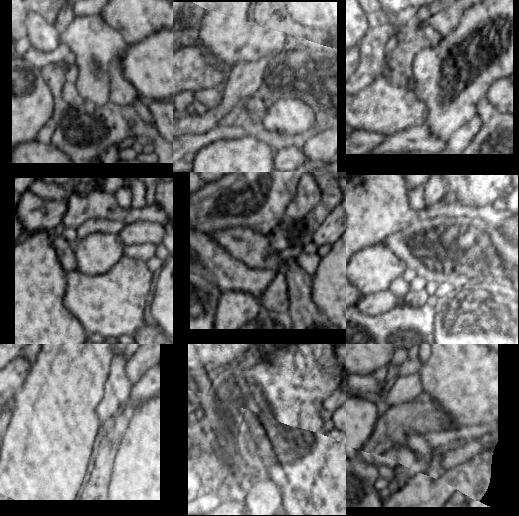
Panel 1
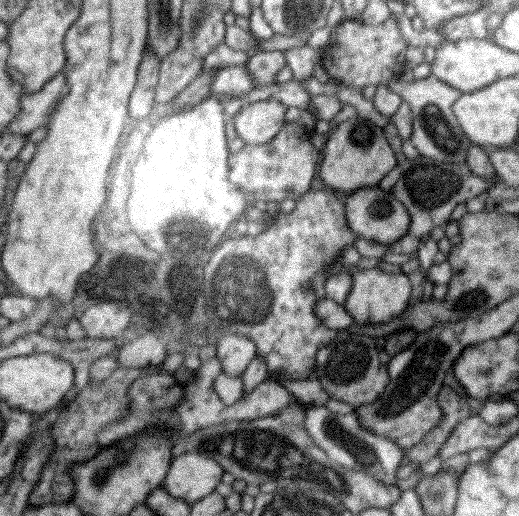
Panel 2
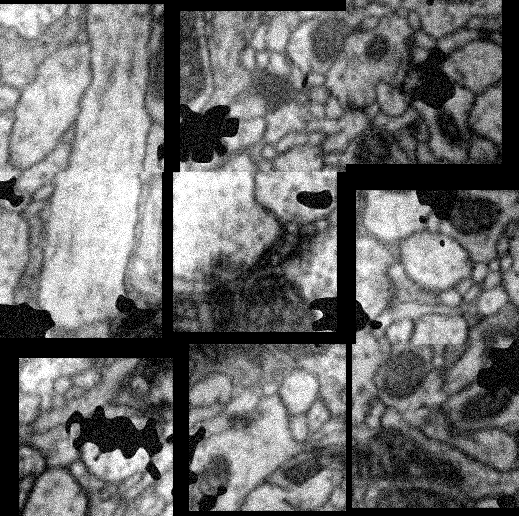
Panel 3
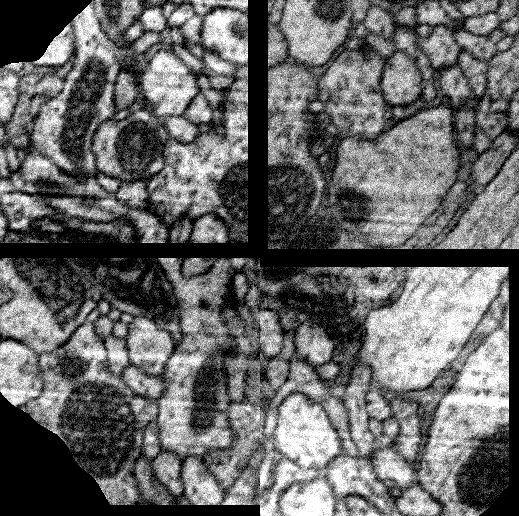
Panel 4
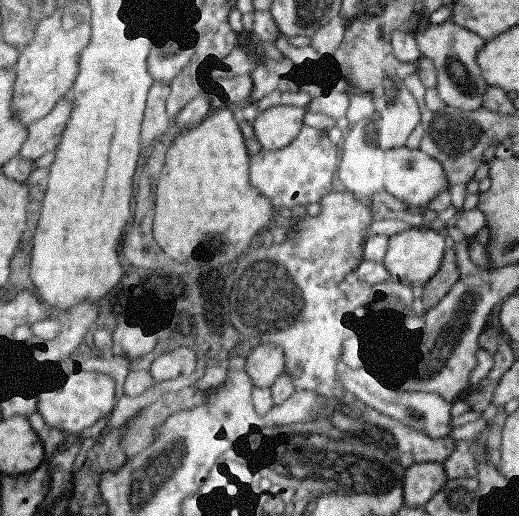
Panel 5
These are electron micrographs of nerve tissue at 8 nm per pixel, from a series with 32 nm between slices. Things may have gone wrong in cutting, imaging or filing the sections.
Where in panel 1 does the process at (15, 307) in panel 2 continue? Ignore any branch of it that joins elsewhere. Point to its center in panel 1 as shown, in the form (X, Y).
(209, 97)

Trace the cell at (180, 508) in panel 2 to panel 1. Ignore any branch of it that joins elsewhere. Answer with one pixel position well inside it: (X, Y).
(505, 96)

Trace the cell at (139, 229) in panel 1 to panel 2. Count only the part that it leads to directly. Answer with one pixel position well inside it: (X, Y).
(327, 108)

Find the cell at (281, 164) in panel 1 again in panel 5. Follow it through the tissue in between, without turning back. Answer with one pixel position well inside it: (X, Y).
(138, 383)

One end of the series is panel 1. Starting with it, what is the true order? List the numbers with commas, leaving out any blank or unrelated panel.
1, 3, 5, 4, 2

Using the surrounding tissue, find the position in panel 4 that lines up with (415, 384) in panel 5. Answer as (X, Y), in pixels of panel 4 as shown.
(67, 167)

